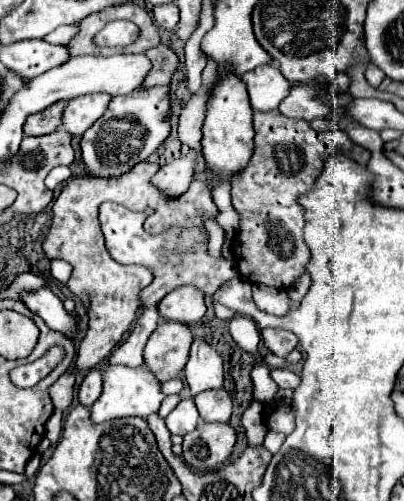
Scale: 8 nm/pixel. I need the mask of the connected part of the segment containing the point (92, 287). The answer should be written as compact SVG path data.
M141 162L135 164L129 172L115 178L95 178L95 176L79 176L65 182L59 198L53 202L53 220L51 228L43 240L43 252L49 260L65 260L73 266L73 274L69 280L69 290L85 304L89 314L89 330L79 344L75 370L59 376L55 384L51 384L49 395L55 410L67 410L73 402L73 386L75 372L91 370L99 362L103 362L113 348L121 342L123 334L129 330L131 322L139 310L139 292L151 284L151 270L141 266L119 266L105 248L105 238L99 228L99 204L101 202L117 202L133 212L145 212L145 230L151 234L161 234L173 224L181 224L183 228L203 226L203 214L217 214L217 206L211 200L211 190L207 182L199 176L193 180L191 188L177 200L167 200L159 194L157 188L149 184L149 178L157 172L157 164Z

